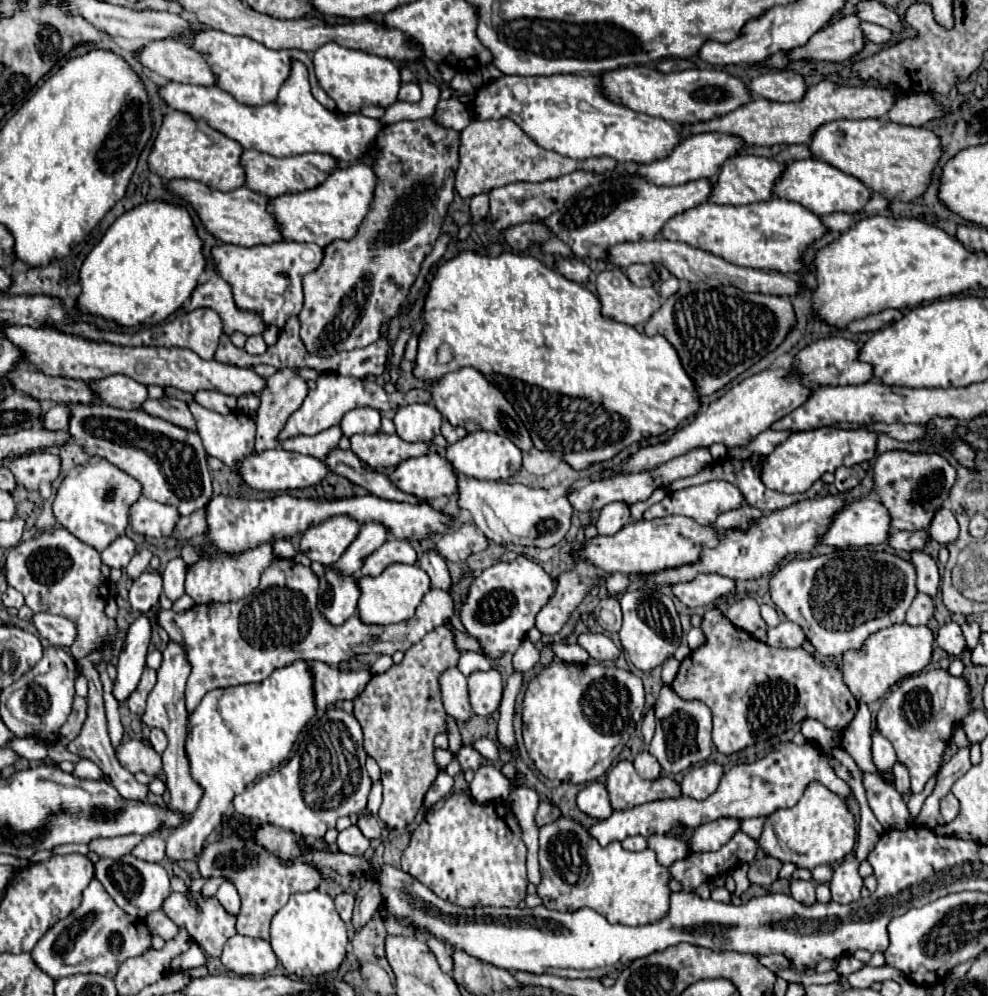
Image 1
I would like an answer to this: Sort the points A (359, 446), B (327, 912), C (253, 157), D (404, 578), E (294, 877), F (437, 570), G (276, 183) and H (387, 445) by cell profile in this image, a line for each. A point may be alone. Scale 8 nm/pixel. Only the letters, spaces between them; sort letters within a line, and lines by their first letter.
A H
B
C G
D
E
F

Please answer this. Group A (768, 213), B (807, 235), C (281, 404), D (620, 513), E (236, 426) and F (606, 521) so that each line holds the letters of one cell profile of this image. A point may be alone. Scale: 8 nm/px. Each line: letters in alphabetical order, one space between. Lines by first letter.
A B
C
D F
E

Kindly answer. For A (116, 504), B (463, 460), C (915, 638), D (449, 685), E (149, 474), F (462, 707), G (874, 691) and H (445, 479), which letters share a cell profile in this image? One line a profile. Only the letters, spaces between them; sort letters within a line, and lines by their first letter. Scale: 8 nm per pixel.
A
B
C G
D F
E
H

